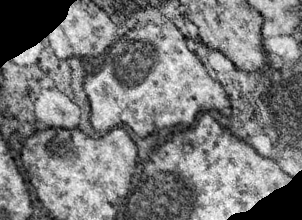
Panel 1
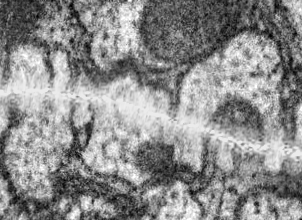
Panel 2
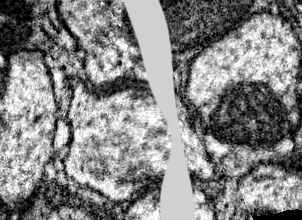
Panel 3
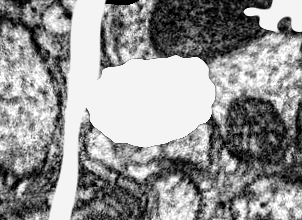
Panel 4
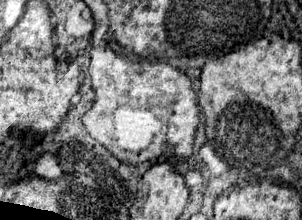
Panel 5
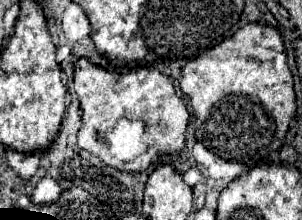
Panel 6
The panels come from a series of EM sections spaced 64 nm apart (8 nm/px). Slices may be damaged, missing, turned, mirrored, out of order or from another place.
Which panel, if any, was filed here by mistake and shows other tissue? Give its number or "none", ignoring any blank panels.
none

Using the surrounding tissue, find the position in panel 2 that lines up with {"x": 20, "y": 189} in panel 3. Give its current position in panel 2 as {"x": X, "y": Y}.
{"x": 38, "y": 173}

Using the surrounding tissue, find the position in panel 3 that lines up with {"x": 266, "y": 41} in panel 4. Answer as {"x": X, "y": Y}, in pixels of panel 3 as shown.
{"x": 253, "y": 22}

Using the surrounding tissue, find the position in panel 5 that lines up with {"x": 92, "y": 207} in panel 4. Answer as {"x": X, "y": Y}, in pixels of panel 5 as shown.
{"x": 79, "y": 186}

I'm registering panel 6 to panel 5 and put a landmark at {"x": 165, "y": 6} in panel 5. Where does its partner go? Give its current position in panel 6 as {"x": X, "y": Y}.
{"x": 139, "y": 15}

